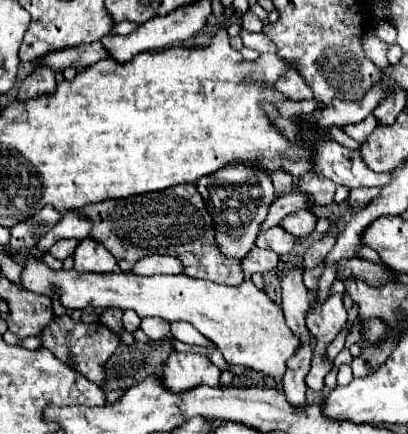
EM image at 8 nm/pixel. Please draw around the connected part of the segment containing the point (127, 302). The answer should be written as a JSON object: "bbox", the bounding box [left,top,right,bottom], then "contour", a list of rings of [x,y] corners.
{"bbox":[20,256,302,391],"contour":[[[28,256],[22,268],[20,284],[34,292],[58,300],[64,308],[130,308],[140,318],[160,316],[168,322],[184,320],[190,322],[202,336],[212,340],[222,352],[228,364],[240,364],[254,368],[272,376],[276,381],[276,390],[283,391],[282,377],[286,372],[286,360],[292,358],[302,340],[288,330],[282,308],[274,304],[266,292],[258,290],[252,280],[242,282],[240,286],[224,286],[210,280],[194,280],[186,274],[176,276],[136,276],[124,272],[110,274],[90,274],[90,272],[74,272],[72,270],[52,270],[42,260]]]}

